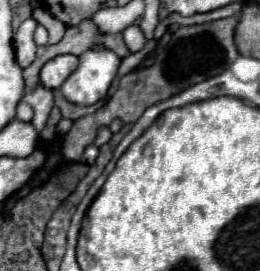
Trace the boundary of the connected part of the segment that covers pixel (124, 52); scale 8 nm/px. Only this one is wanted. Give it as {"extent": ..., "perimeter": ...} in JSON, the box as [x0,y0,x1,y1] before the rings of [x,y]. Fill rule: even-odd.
{"extent":[24,20,130,86],"perimeter":[[[84,20],[80,26],[66,28],[66,34],[64,34],[64,38],[58,44],[54,44],[54,46],[40,46],[38,48],[36,60],[24,70],[26,86],[38,84],[40,68],[48,60],[52,60],[54,56],[60,56],[60,54],[80,56],[82,52],[90,50],[92,46],[104,46],[104,48],[116,52],[120,58],[126,58],[130,54],[130,50],[124,44],[122,34],[104,34],[104,32],[100,32],[100,28],[92,20]]]}

